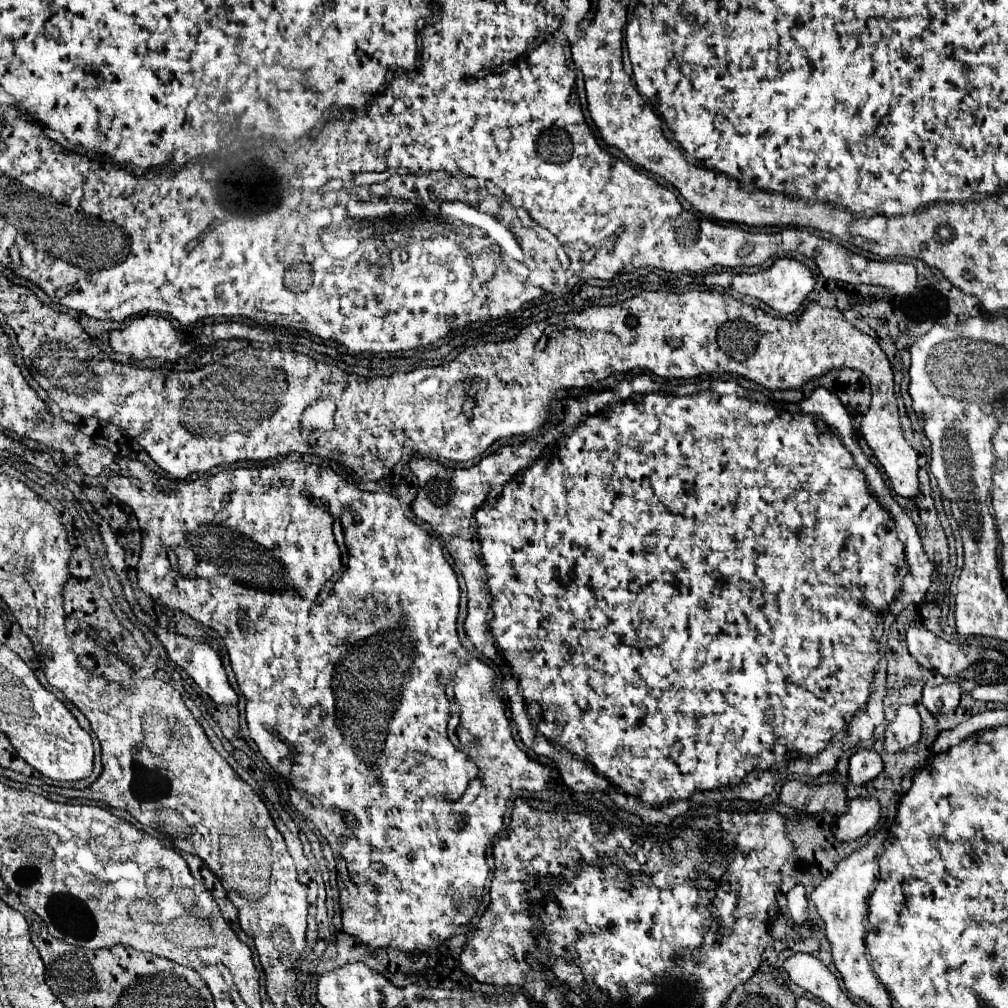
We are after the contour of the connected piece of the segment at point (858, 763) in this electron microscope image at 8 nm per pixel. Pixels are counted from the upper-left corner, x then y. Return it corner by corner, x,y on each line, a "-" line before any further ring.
858,750
850,758
848,768
848,780
854,786
862,786
870,780
874,780
882,772
882,758
874,750

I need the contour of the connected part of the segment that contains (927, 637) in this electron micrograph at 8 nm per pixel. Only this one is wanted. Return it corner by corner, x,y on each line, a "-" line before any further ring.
908,628
906,640
912,658
920,666
936,670
942,676
956,676
982,658
982,648
950,644
924,628

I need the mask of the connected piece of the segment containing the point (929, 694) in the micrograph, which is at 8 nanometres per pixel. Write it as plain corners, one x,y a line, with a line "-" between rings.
940,684
940,686
924,686
922,702
932,714
950,712
960,702
960,686
958,684

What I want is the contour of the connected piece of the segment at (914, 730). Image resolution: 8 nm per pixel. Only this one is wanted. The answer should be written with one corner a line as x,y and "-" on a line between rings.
900,706
898,716
886,726
886,752
904,750
920,740
920,714
916,706

